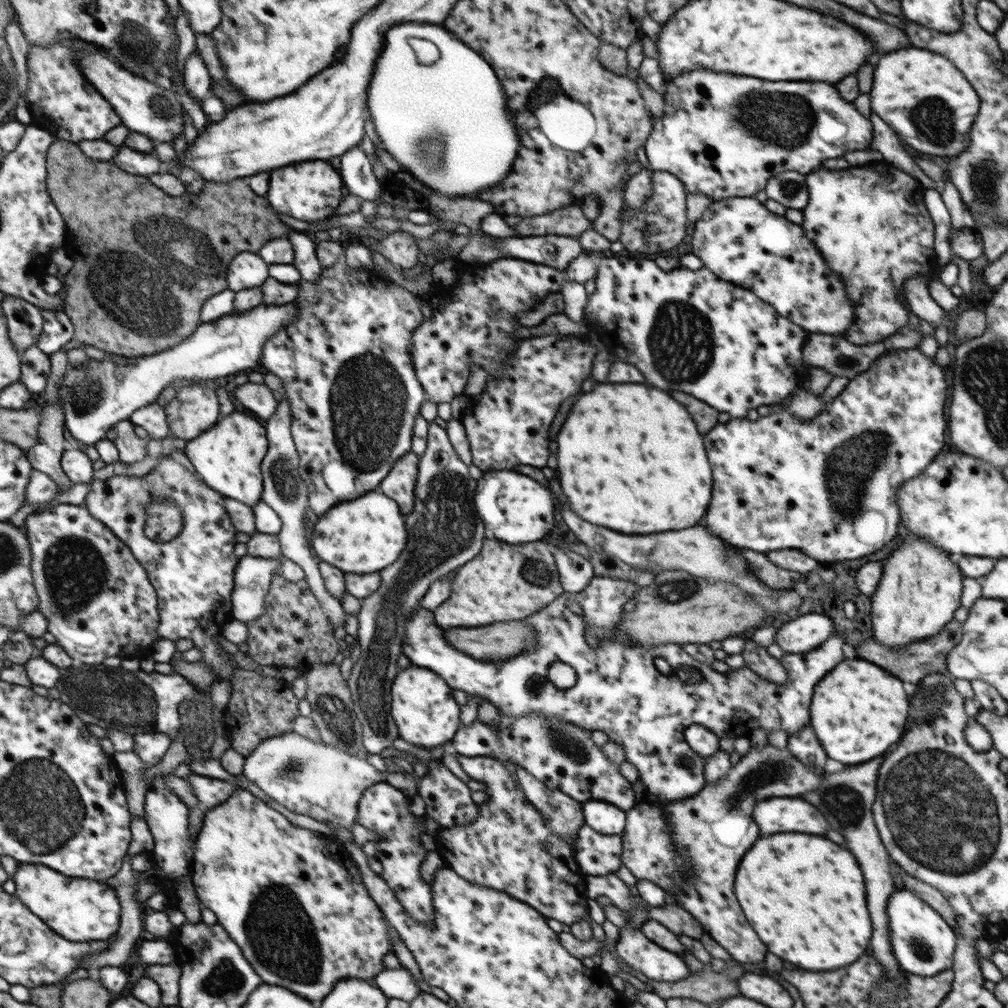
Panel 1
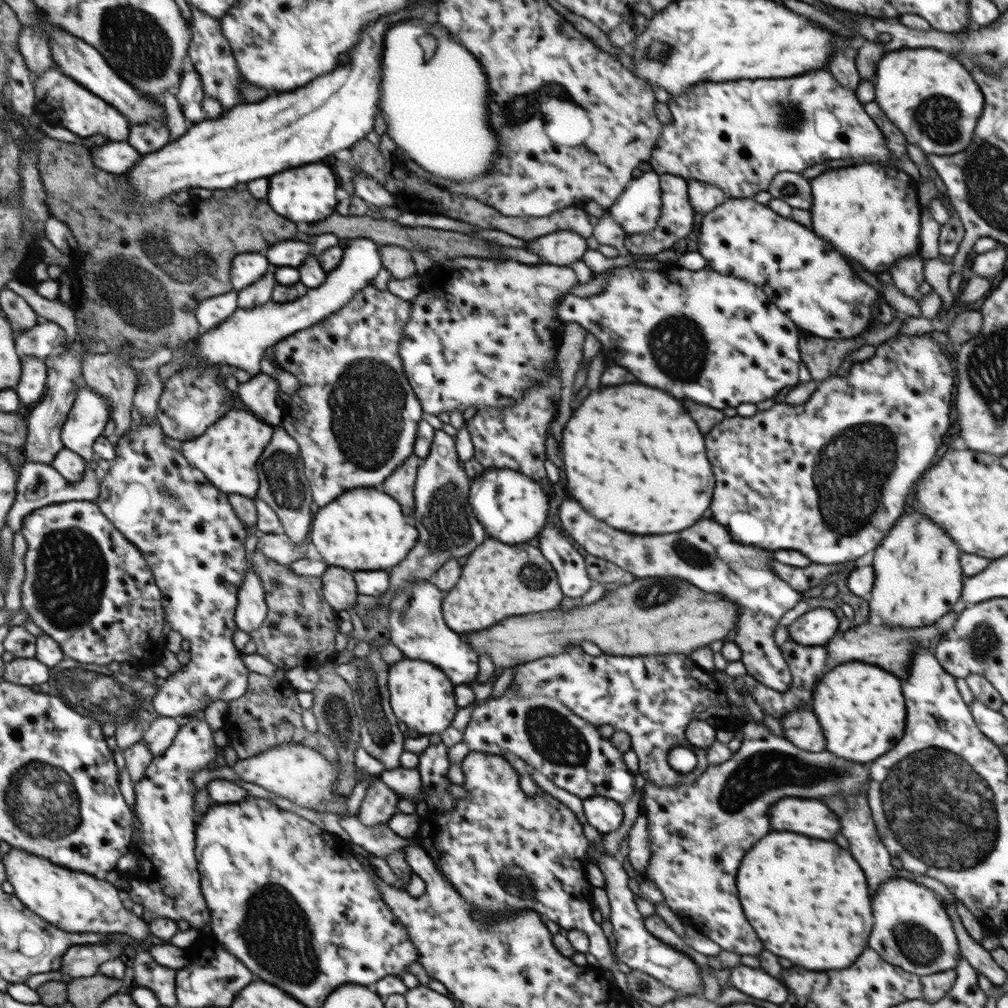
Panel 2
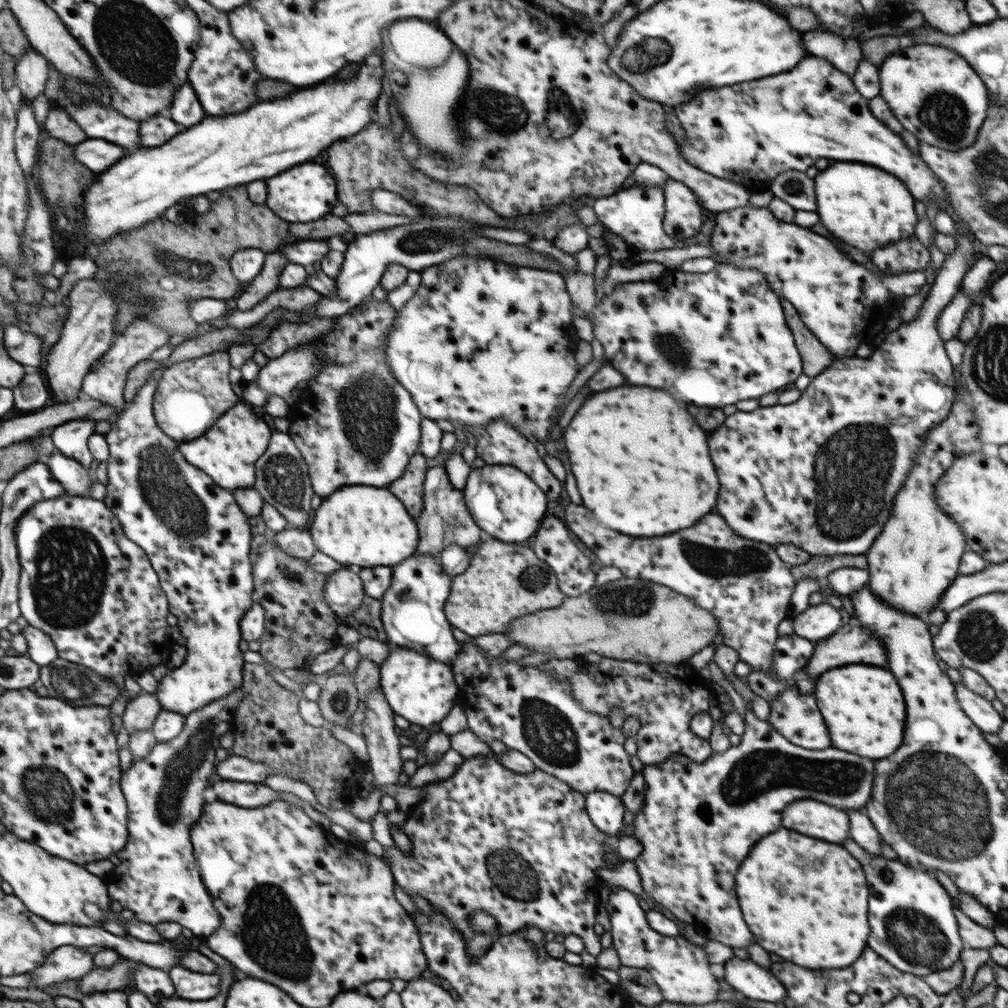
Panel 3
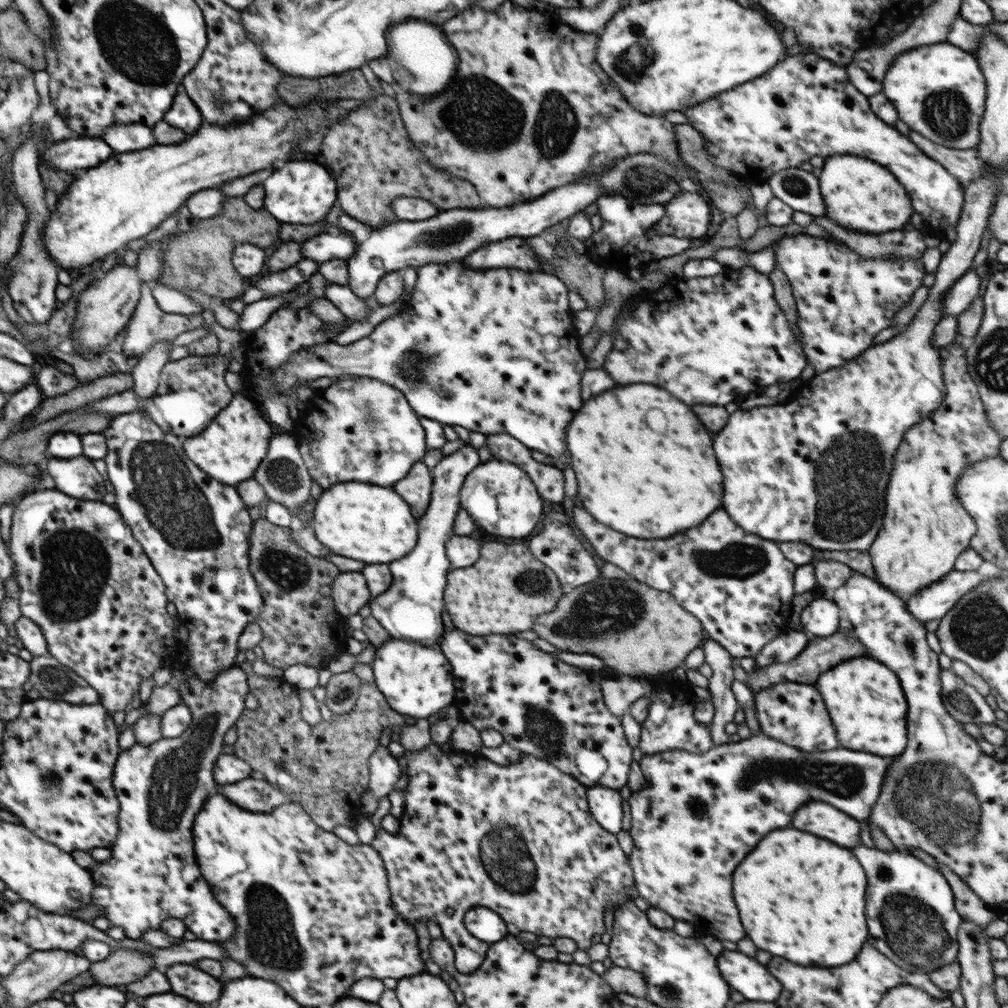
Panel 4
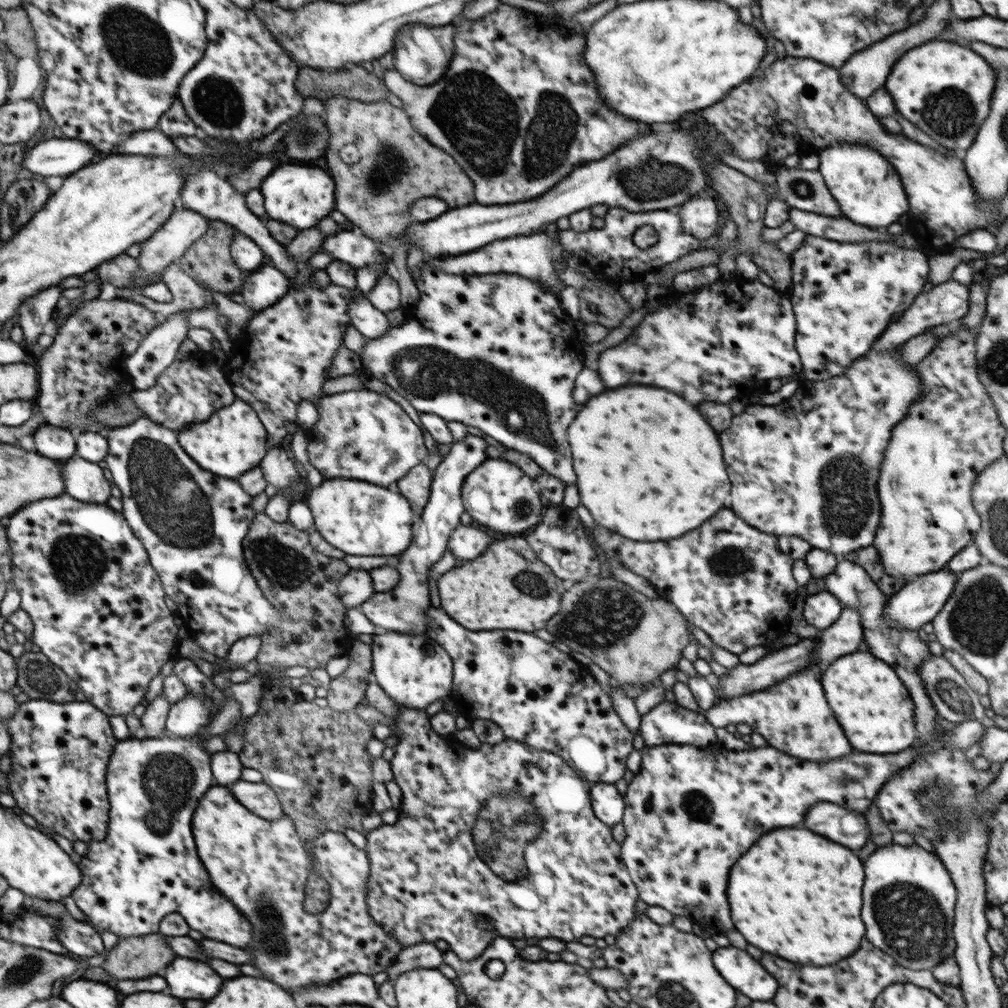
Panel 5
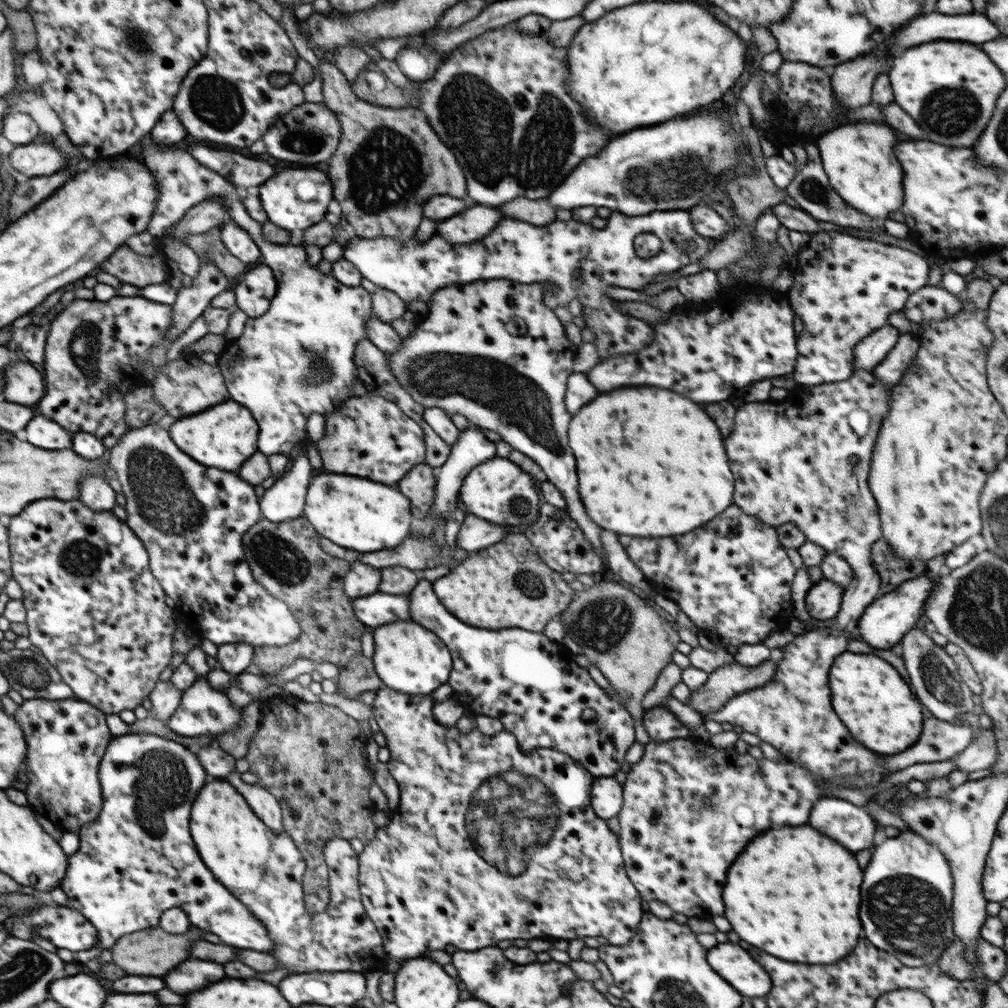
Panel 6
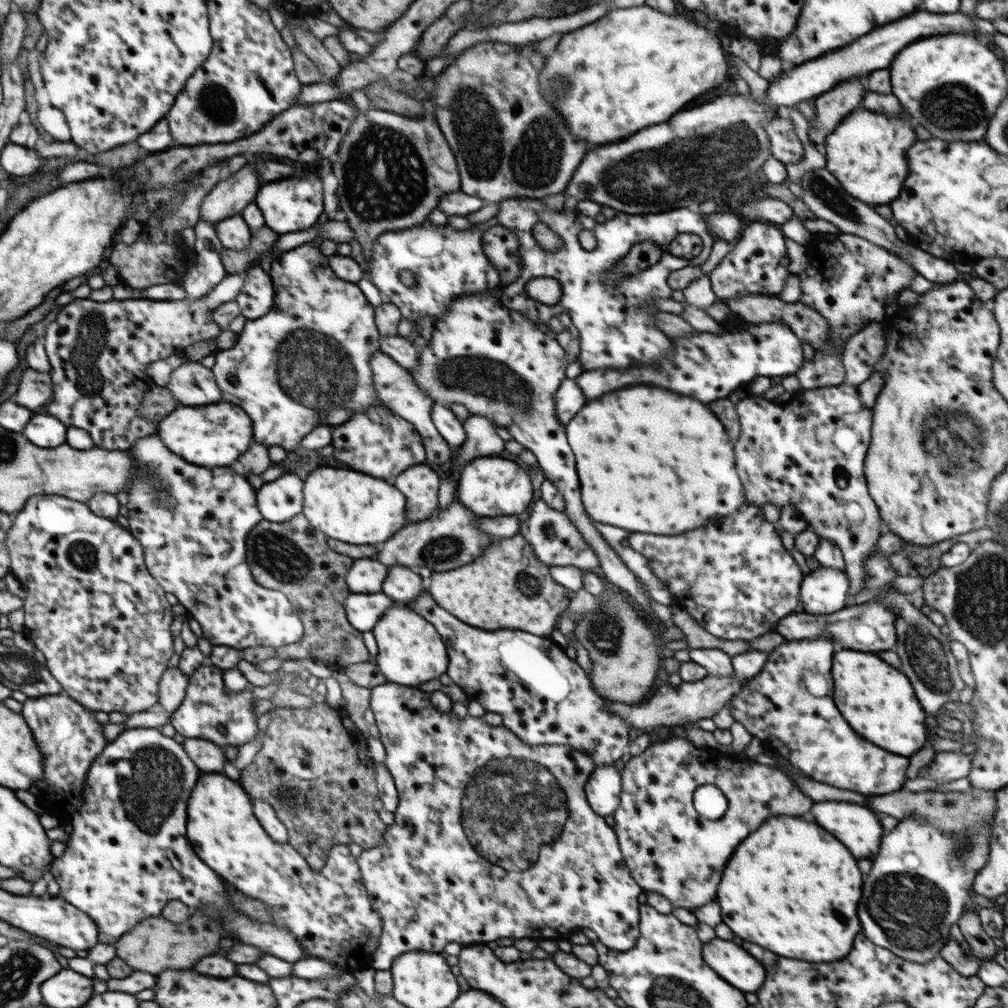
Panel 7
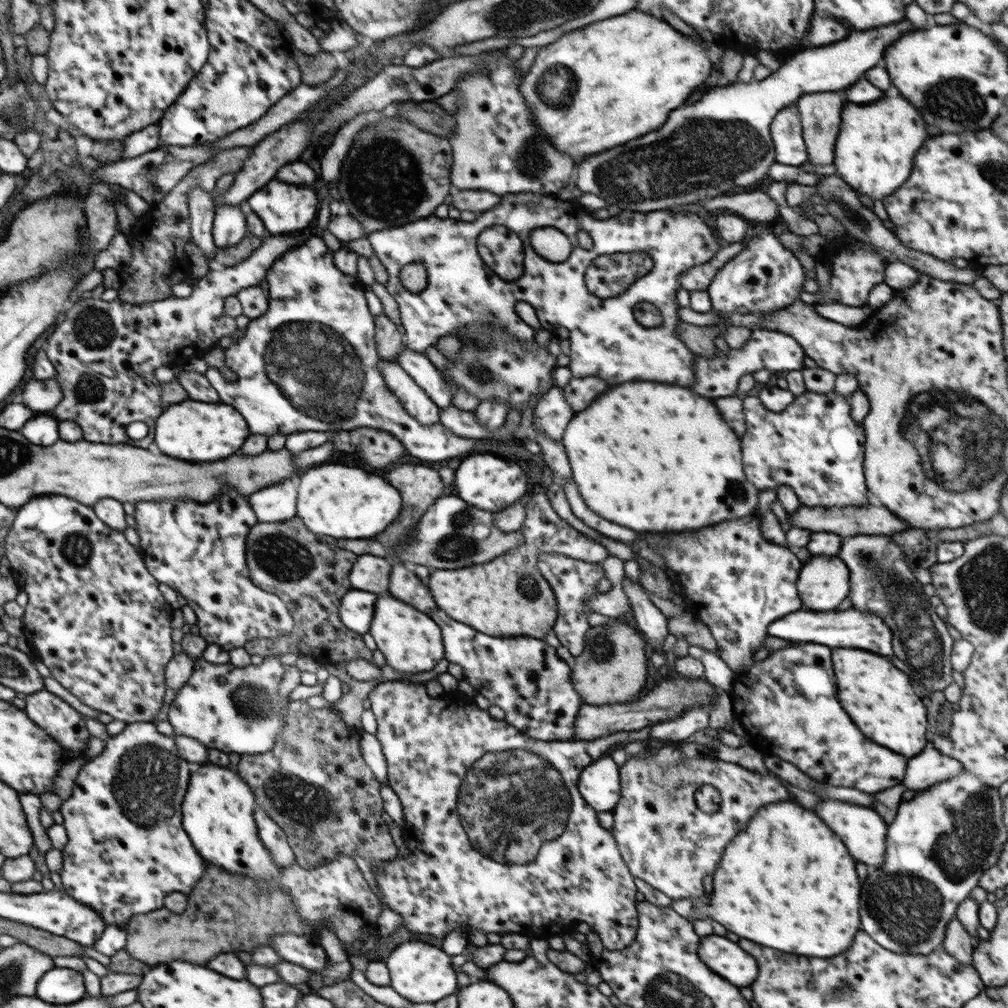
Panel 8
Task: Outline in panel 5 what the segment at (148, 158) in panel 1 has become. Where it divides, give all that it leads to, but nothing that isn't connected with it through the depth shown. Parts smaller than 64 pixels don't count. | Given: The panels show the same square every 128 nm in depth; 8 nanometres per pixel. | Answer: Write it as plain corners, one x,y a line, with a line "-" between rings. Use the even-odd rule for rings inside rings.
54,137
36,144
23,158
24,168
34,174
62,176
75,173
95,159
101,158
99,150
76,139

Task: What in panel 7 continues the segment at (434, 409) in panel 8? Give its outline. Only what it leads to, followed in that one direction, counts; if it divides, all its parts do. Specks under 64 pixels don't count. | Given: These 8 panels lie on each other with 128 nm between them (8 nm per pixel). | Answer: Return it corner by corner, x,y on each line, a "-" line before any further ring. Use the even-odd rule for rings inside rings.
379,351
374,352
370,357
369,365
372,371
374,388
379,399
383,402
383,406
388,407
416,427
423,440
422,444
425,446
425,459
427,462
441,465
450,459
452,454
449,444
445,441
445,438
442,438
431,419
432,407
436,403
433,398
422,392
414,382
413,376
395,360
392,360
390,356

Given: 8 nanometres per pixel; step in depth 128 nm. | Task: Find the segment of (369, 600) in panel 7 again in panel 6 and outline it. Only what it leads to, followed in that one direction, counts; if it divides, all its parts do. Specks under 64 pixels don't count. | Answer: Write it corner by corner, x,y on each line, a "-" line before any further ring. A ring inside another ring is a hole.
374,593
352,599
353,611
366,627
378,628
397,620
411,620
408,596

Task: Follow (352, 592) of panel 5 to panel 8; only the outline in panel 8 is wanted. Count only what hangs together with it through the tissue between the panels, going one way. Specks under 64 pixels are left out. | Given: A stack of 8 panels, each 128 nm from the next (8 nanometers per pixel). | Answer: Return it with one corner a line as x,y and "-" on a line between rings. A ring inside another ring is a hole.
371,553
359,556
349,574
352,589
377,595
387,593
391,568
392,564
384,557

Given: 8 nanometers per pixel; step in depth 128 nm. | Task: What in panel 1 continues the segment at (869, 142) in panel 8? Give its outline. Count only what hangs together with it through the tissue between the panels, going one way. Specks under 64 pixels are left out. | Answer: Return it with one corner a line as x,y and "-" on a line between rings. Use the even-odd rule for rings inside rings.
886,162
884,164
876,164
872,168
854,168
854,166
849,166
845,169
825,169
820,166
813,171
810,171
805,175
805,181
807,184
807,189
809,192
808,205
802,210
804,214
804,223
801,225
806,233
806,237
814,243
816,249
819,250
819,253
823,256
823,259
827,262
828,267
842,279
842,283
845,284
845,291
847,292
848,298
851,300
854,312
855,319
852,321
850,327
847,328
847,331
844,331
843,334
840,334
846,341
854,345
874,345
880,344
880,342
888,339
888,336
892,336
896,331
900,330
908,322
908,310
906,300
904,296
906,279
908,277
918,276
920,279
924,279
928,284
932,283
932,277
938,269
939,262
934,250
934,234
935,226
928,209
925,206
925,191
923,184
910,176
907,172
902,172
898,170
892,164

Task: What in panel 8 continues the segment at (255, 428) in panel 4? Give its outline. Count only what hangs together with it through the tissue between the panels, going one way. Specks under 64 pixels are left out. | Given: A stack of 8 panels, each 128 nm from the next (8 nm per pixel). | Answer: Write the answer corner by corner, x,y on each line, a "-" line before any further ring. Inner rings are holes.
186,399
166,406
155,424
153,448
160,448
168,456
188,462
216,462
232,456
248,438
248,426
238,410
228,404
206,404
204,401

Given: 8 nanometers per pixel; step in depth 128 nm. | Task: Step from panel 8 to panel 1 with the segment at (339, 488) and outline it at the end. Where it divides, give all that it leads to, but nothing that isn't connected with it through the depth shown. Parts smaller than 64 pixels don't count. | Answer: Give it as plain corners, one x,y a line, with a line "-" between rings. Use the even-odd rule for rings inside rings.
368,492
352,502
332,507
310,529
309,542
318,560
323,560
344,573
370,574
390,566
404,550
408,532
404,528
398,504
385,494

